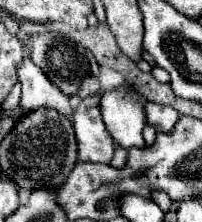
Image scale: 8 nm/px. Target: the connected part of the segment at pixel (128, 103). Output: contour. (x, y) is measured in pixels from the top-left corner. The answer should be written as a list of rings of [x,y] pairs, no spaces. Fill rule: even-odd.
[[[123,84],[117,90],[103,94],[99,102],[103,122],[121,148],[143,148],[145,140],[141,130],[145,126],[143,106],[139,104],[139,94],[133,86]]]

